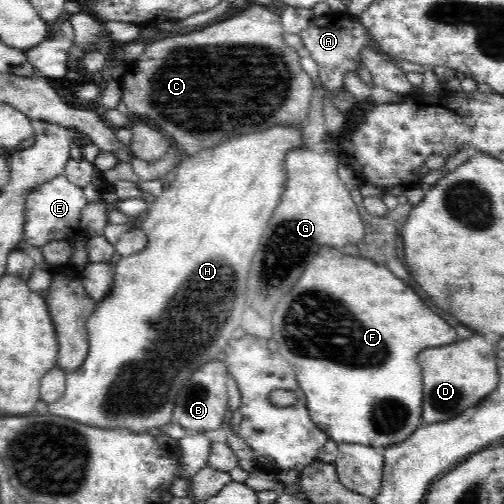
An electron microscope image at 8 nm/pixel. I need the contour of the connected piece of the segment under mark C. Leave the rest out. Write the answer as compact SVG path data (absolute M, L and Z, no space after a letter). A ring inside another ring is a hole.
M248 3L236 18L208 26L200 32L170 36L154 43L144 43L142 56L128 63L119 79L128 112L164 133L173 146L179 147L182 158L193 156L204 148L238 133L256 132L282 121L305 121L312 102L312 79L300 65L300 56L284 43L282 7Z

